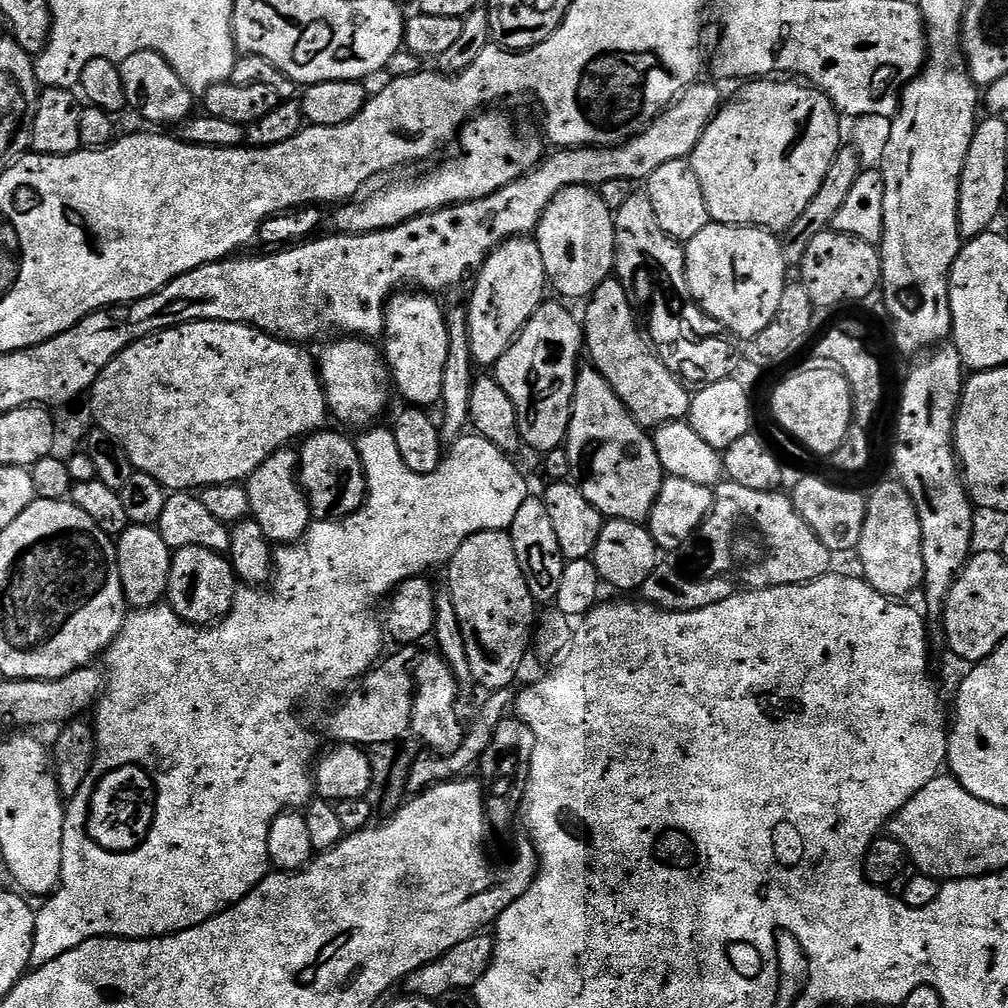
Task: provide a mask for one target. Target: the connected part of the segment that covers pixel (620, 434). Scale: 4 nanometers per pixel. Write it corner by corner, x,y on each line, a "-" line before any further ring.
584,366
576,373
576,396
572,400
572,420
568,423
566,449
571,471
576,476
580,475
580,493
597,508
601,516
614,520
644,522
653,515
656,500
660,496
660,487
666,479
664,467
656,453
655,439
629,414
628,407
595,367

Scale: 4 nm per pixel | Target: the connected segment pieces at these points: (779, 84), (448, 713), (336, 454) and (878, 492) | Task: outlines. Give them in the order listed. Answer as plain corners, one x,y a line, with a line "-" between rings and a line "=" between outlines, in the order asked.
756,78
745,83
741,87
744,89
729,104
727,101
711,122
708,123
698,146
692,151
690,163
694,174
698,174
698,183
702,185
702,194
706,198
706,210
709,217
717,224
742,224
753,228
767,228
769,232
777,234
783,233
783,228
788,228
791,224
795,225
803,216
814,196
818,194
818,190
822,186
833,162
842,151
842,145
840,145
840,120
842,121
842,116
832,105
829,96
824,95
819,90
813,90
811,87
809,87
810,89
799,88
796,84
787,84
784,80
787,79
=
440,654
424,656
415,661
414,679
416,681
416,698
412,711
411,735
417,736
432,754
448,756
454,754
463,742
465,726
460,725
460,716
456,713
456,695
462,691
457,683
451,666
=
328,431
311,433
298,448
298,479
316,520
340,520
356,512
368,494
368,477
364,475
359,447
353,441
351,444
342,433
=
899,482
880,484
873,490
872,496
867,497
868,513
862,526
862,538
858,555
860,564
864,567
863,579
871,584
884,596
893,598
908,598
912,591
919,589
924,582
924,559
922,558
922,526
918,518
918,510
910,498
910,494

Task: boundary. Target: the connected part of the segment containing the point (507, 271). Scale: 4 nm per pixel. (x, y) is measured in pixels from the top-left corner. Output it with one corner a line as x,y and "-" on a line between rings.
513,238
495,248
485,260
475,277
476,289
472,292
472,301
466,304
468,309
468,333
470,334
470,350
472,359
477,365
495,366
506,354
506,350
515,342
520,331
530,322
530,318
545,303
544,284
549,283
546,270
542,266
542,250
538,250
535,239

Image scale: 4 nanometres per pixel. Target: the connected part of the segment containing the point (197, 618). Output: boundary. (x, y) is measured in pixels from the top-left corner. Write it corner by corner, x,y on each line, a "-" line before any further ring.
186,546
173,551
167,603
186,624
207,626
224,619
238,591
238,577
227,555
202,546

